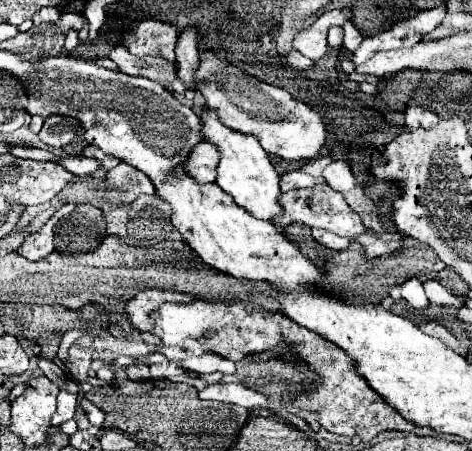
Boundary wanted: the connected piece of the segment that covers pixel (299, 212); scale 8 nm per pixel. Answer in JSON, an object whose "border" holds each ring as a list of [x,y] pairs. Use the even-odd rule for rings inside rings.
{"border":[[[315,184],[311,188],[303,188],[303,190],[291,190],[291,192],[281,194],[279,200],[281,200],[281,206],[283,206],[283,218],[277,222],[279,226],[281,224],[287,226],[291,222],[299,222],[299,224],[305,224],[309,228],[329,230],[329,232],[333,232],[337,236],[345,236],[349,240],[353,240],[355,236],[367,232],[367,228],[363,226],[359,214],[349,208],[349,204],[345,202],[343,194],[335,192],[327,184]]]}

